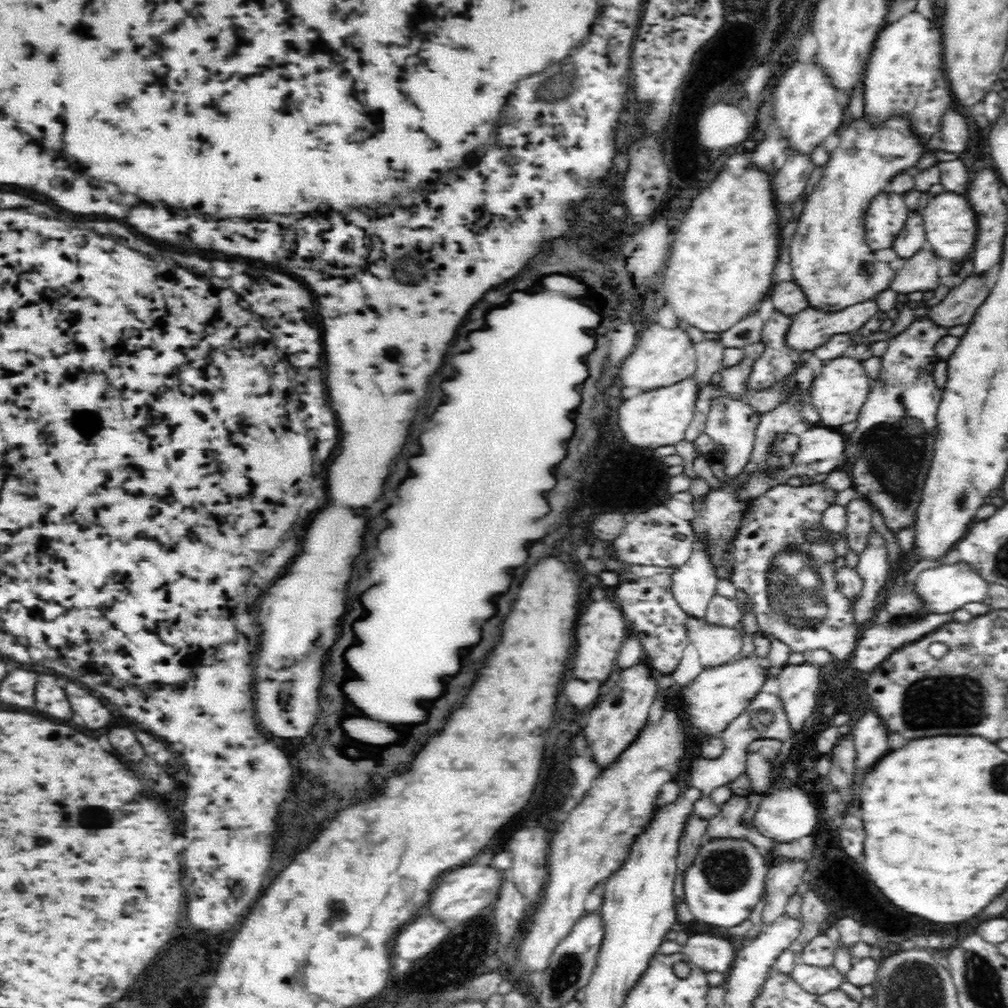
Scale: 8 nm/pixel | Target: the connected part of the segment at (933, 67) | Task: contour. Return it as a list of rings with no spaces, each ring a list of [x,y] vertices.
[[[910,12],[892,26],[888,24],[882,28],[864,70],[863,83],[866,85],[864,114],[867,114],[868,118],[881,121],[892,113],[910,115],[916,130],[923,134],[923,138],[929,140],[931,134],[938,130],[942,113],[952,107],[955,100],[948,80],[944,80],[942,76],[942,34],[936,24],[924,18],[920,12]]]

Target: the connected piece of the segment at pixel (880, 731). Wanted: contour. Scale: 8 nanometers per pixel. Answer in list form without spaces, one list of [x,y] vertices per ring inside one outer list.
[[[866,712],[854,726],[854,774],[867,774],[888,754],[888,734],[881,718]]]

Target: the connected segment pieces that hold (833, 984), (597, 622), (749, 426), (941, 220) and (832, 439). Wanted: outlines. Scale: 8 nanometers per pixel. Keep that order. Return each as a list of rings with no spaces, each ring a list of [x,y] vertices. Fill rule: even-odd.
[[[798,961],[798,966],[790,975],[807,993],[812,994],[826,994],[838,989],[845,980],[834,964],[830,968],[818,968],[799,964]]]
[[[608,595],[602,600],[593,601],[588,606],[588,610],[578,618],[578,626],[576,626],[578,642],[576,642],[576,654],[574,654],[574,666],[572,666],[574,678],[584,682],[598,681],[600,684],[608,681],[612,670],[615,669],[618,652],[624,645],[626,636],[629,636],[627,622],[615,602],[612,602]]]
[[[728,396],[715,398],[710,404],[707,421],[702,432],[706,433],[718,446],[726,450],[724,458],[724,474],[726,478],[735,478],[748,465],[753,451],[755,430],[760,413],[756,412],[744,399],[734,399]]]
[[[944,192],[940,196],[934,196],[928,202],[928,206],[924,208],[926,240],[930,242],[930,246],[936,252],[936,256],[946,258],[950,262],[960,262],[960,260],[971,256],[973,252],[974,244],[976,244],[979,234],[976,220],[976,215],[965,196]]]
[[[819,425],[811,426],[800,436],[798,450],[789,459],[789,466],[797,474],[816,476],[845,468],[844,442],[847,440],[839,430]]]

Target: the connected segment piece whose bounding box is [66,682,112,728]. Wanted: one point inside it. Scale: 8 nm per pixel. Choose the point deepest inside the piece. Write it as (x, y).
(92, 712)

